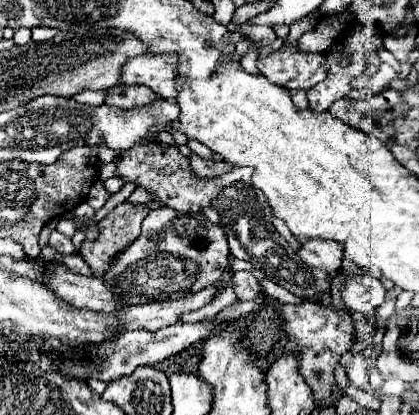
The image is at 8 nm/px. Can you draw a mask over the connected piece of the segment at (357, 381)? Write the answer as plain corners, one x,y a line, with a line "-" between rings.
355,354
353,356
353,362
349,364
349,370
347,370
347,378
353,386
357,388
365,388
369,384
369,368
371,368
371,362
365,358
365,354

